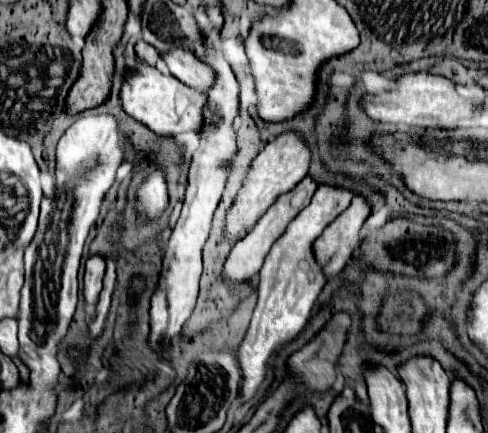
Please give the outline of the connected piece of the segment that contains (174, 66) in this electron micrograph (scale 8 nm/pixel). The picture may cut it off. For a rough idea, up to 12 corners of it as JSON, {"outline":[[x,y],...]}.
{"outline":[[185,49],[163,55],[181,83],[207,91],[213,67]]}

